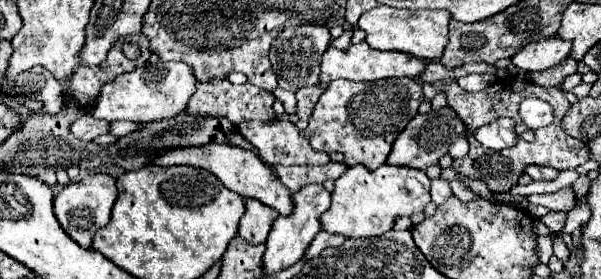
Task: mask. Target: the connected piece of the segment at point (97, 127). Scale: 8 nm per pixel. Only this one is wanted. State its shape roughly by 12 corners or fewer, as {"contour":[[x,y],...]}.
{"contour":[[90,114],[72,122],[70,132],[80,140],[108,134],[108,122]]}

